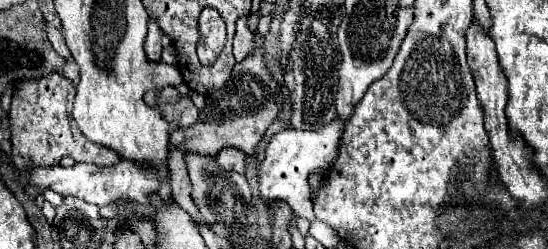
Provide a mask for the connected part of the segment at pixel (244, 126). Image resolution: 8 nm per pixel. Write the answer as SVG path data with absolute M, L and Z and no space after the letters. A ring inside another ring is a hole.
M255 32L255 52L249 54L243 62L233 66L233 74L223 84L221 90L205 96L205 108L199 112L199 122L195 122L191 128L175 128L169 134L169 154L165 162L169 170L167 184L171 186L173 198L179 202L183 210L187 210L193 216L197 224L209 227L191 198L193 186L189 180L185 154L191 152L199 156L213 156L225 146L237 148L245 154L253 154L257 144L263 140L265 130L277 118L281 110L281 98L283 96L279 90L279 84L273 80L273 76L265 70L265 64L263 64L263 36Z

